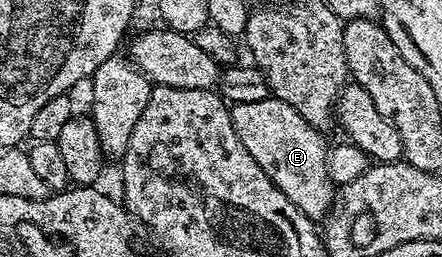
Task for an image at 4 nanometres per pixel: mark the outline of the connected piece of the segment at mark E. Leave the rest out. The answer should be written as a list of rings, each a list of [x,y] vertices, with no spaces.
[[[268,98],[261,102],[241,102],[240,104],[230,105],[231,117],[233,118],[233,130],[237,130],[237,138],[245,142],[245,150],[253,154],[253,162],[269,174],[269,178],[293,202],[293,206],[306,214],[313,222],[319,222],[330,213],[332,203],[337,195],[337,188],[331,181],[327,172],[327,158],[329,153],[329,144],[323,141],[324,133],[318,128],[309,126],[293,106],[274,98]]]

